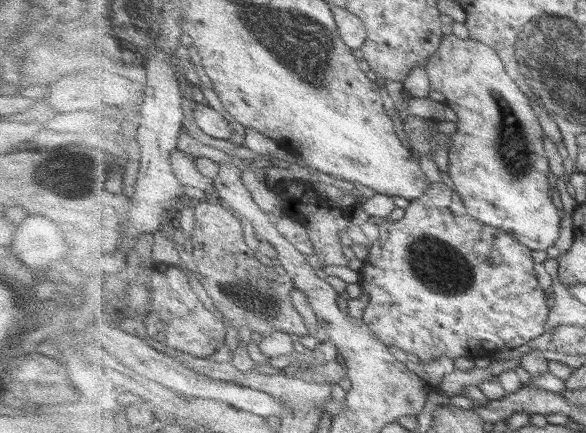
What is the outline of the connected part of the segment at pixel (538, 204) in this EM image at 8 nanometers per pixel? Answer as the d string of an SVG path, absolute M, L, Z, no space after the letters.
M448 34L443 37L443 42L439 49L427 61L427 69L430 75L430 80L433 90L443 92L448 104L455 114L458 115L456 123L456 132L451 135L453 138L453 147L450 147L450 168L448 168L448 176L454 184L454 190L463 198L464 204L467 206L468 212L480 222L492 228L498 228L510 234L512 238L516 238L524 246L532 251L547 251L556 244L556 240L560 238L560 226L562 226L562 217L556 204L552 202L550 196L550 180L548 180L548 170L551 169L547 151L545 150L545 132L540 124L539 117L536 114L535 107L529 96L518 86L518 83L507 73L503 59L491 46L486 43L477 42L475 39L460 40L454 34Z

